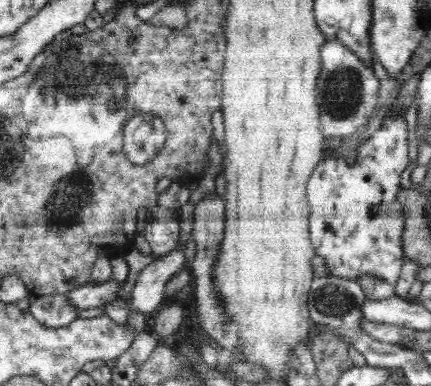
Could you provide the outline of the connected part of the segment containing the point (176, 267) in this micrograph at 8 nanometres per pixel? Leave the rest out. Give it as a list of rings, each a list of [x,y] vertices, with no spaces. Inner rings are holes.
[[[175,247],[141,270],[132,289],[129,314],[132,310],[143,314],[152,312],[164,303],[167,299],[164,294],[165,283],[188,263],[183,248]]]

